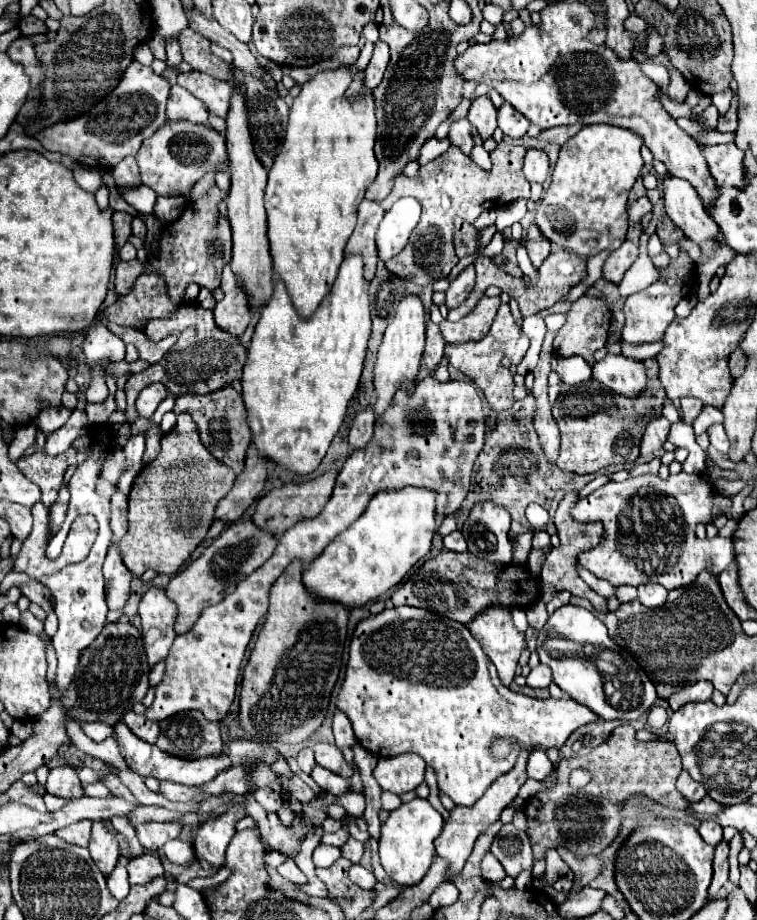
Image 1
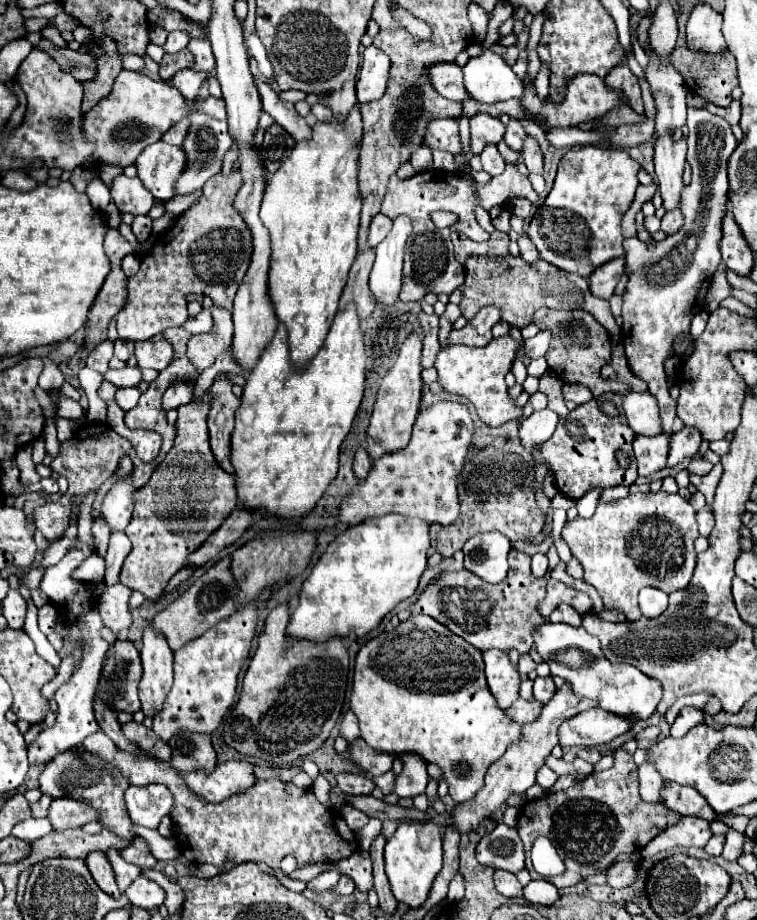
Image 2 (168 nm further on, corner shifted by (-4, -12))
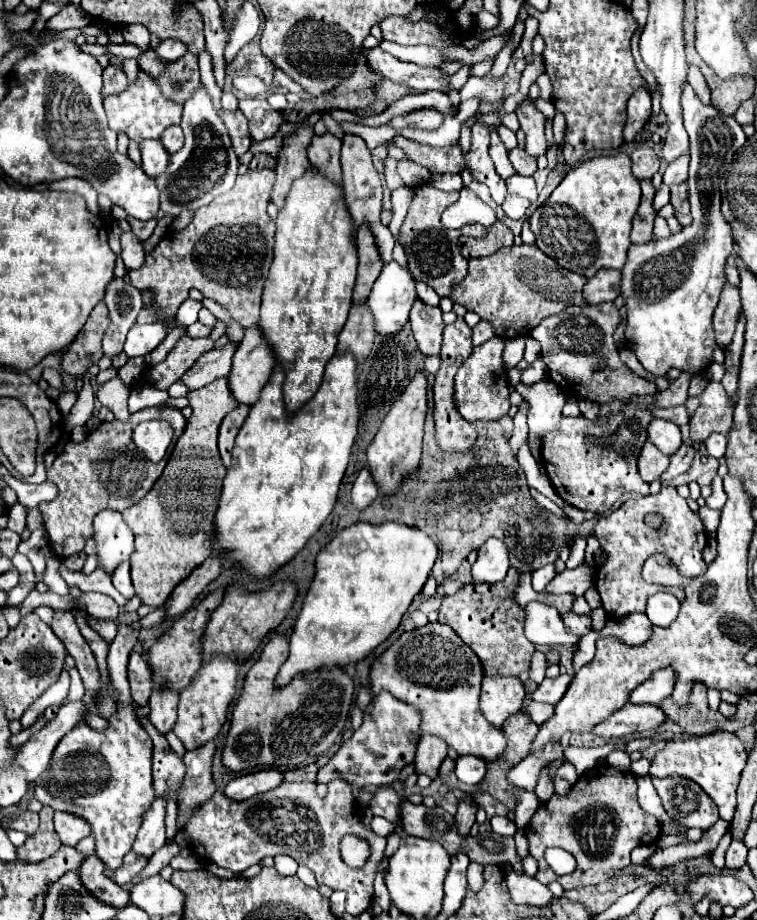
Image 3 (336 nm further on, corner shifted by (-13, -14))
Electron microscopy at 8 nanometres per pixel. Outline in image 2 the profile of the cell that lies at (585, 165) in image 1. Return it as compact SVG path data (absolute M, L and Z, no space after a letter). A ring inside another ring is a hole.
M587 145L579 151L565 153L553 189L537 209L537 219L533 219L527 229L527 237L539 251L541 259L563 271L589 277L603 263L623 257L621 219L639 185L639 167L641 165L623 149Z

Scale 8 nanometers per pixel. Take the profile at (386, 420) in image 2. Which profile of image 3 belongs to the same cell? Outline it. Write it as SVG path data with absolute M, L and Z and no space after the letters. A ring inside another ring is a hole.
M418 371L404 393L392 403L388 415L384 417L376 437L368 445L368 467L372 469L372 477L378 483L380 491L392 495L398 491L398 483L404 475L414 471L420 465L422 453L422 435L424 435L424 419L428 413L428 381L422 371Z

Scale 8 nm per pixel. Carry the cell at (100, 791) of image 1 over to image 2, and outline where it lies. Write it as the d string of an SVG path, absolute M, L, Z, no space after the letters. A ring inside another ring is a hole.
M133 825L133 830L137 835L141 835L149 847L149 851L153 853L155 859L161 859L161 861L171 861L171 859L177 859L179 857L179 847L177 847L177 841L171 837L171 839L165 839L161 837L157 830L152 830L143 826Z

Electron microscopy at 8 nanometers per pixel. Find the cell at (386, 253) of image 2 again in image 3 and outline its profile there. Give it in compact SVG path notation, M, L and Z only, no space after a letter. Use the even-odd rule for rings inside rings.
M394 259L384 263L384 269L366 301L376 321L376 333L392 335L400 331L408 321L408 313L416 299L416 285L408 269Z

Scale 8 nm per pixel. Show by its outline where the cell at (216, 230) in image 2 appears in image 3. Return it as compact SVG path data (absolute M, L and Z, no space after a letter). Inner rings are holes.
M272 169L238 175L236 185L228 193L196 209L186 229L166 235L158 247L146 255L144 267L128 273L138 291L150 291L154 297L150 305L142 307L136 323L172 319L180 303L188 299L190 289L200 289L204 297L220 303L242 327L258 323L262 287L274 247L274 223L266 213L274 181L276 173Z

